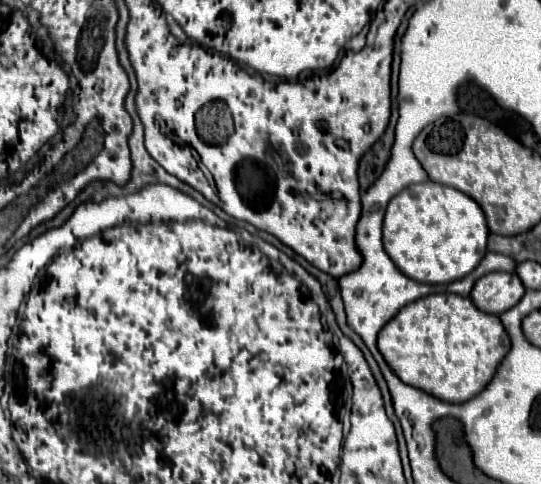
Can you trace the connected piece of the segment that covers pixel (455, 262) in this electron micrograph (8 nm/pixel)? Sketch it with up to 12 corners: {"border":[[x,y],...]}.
{"border":[[428,180],[390,200],[382,242],[422,284],[484,258],[474,200]]}

